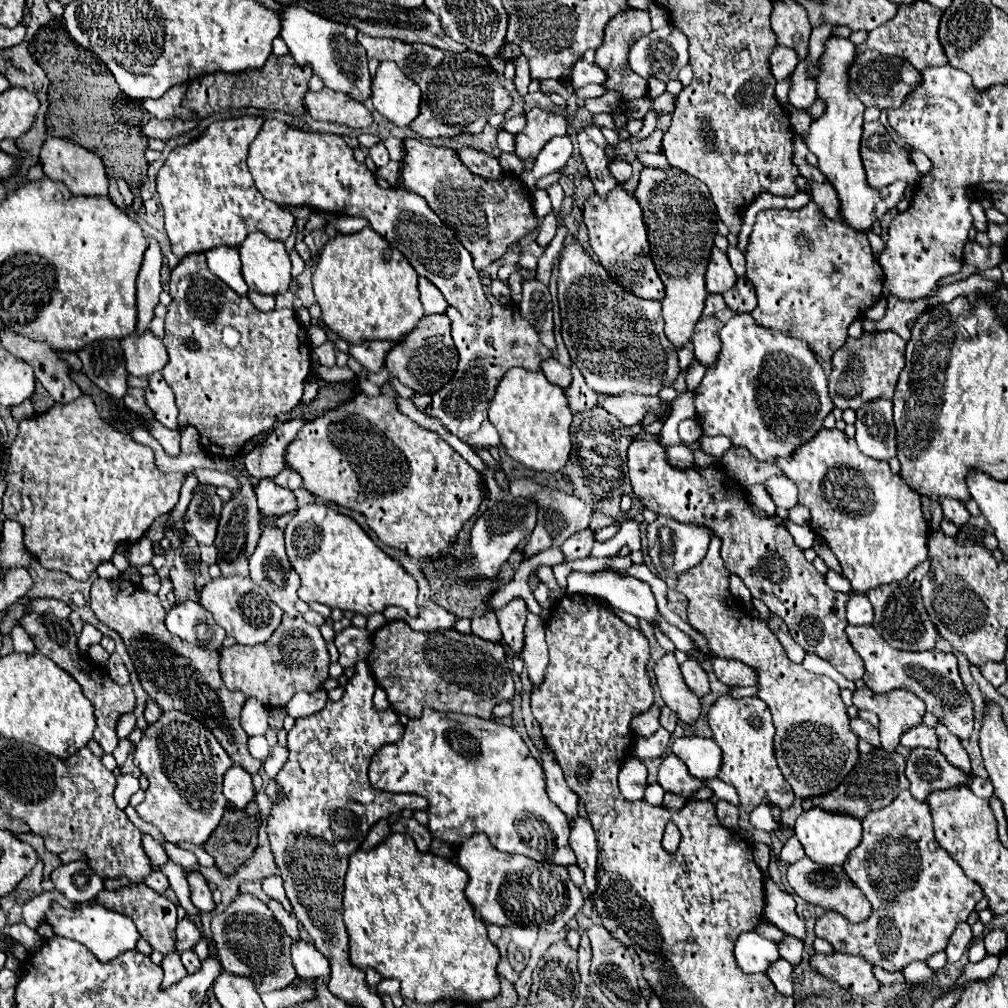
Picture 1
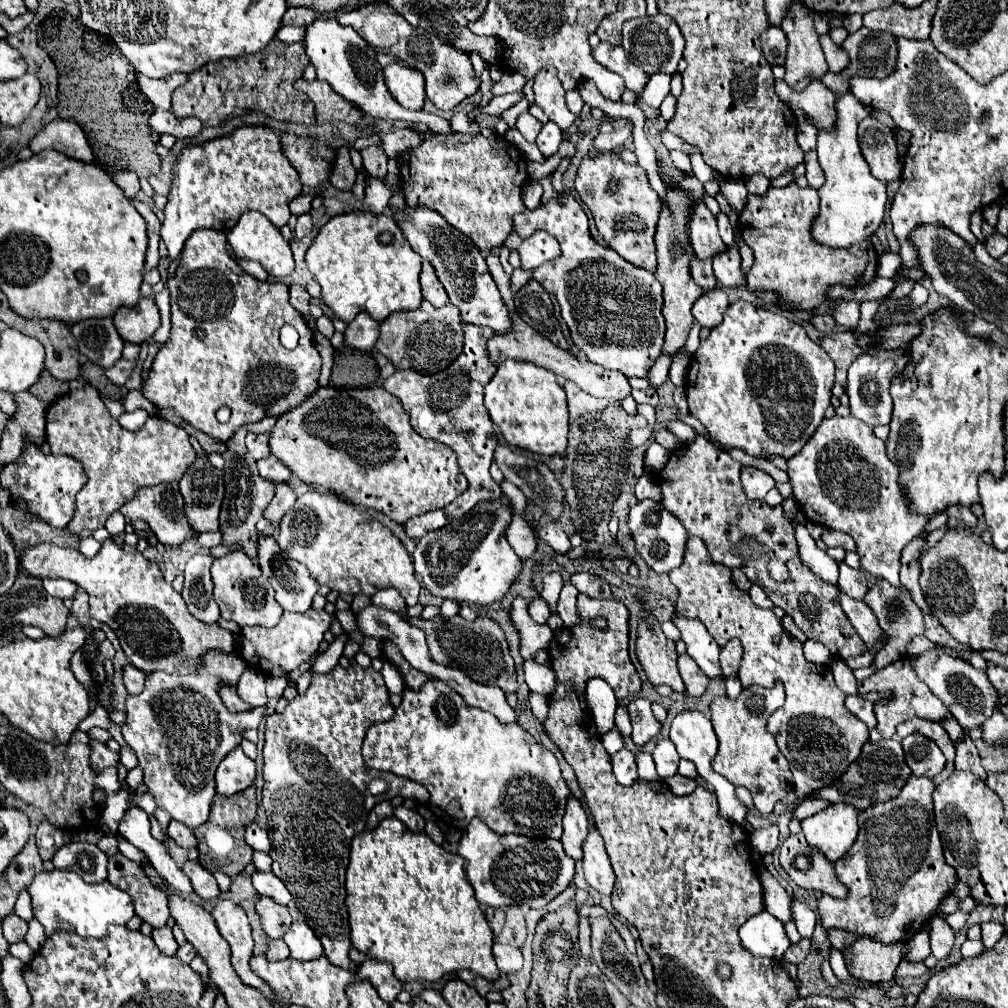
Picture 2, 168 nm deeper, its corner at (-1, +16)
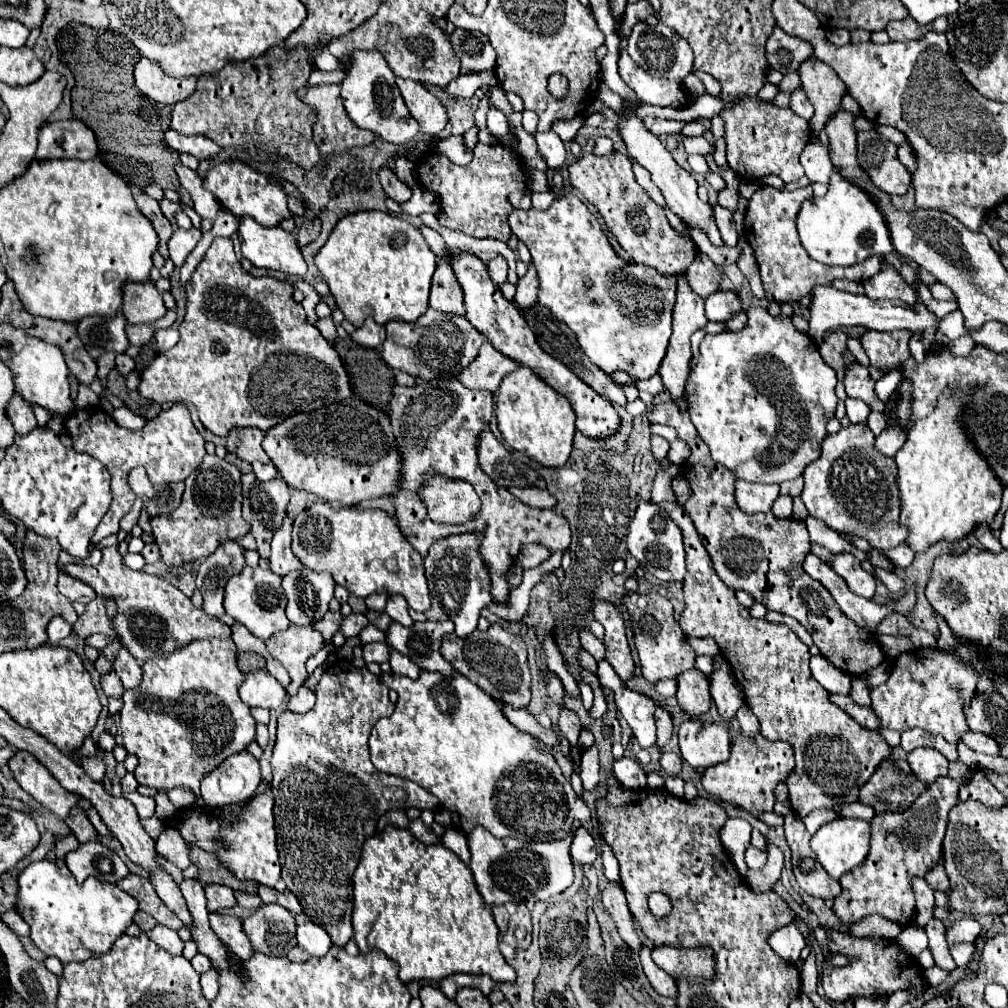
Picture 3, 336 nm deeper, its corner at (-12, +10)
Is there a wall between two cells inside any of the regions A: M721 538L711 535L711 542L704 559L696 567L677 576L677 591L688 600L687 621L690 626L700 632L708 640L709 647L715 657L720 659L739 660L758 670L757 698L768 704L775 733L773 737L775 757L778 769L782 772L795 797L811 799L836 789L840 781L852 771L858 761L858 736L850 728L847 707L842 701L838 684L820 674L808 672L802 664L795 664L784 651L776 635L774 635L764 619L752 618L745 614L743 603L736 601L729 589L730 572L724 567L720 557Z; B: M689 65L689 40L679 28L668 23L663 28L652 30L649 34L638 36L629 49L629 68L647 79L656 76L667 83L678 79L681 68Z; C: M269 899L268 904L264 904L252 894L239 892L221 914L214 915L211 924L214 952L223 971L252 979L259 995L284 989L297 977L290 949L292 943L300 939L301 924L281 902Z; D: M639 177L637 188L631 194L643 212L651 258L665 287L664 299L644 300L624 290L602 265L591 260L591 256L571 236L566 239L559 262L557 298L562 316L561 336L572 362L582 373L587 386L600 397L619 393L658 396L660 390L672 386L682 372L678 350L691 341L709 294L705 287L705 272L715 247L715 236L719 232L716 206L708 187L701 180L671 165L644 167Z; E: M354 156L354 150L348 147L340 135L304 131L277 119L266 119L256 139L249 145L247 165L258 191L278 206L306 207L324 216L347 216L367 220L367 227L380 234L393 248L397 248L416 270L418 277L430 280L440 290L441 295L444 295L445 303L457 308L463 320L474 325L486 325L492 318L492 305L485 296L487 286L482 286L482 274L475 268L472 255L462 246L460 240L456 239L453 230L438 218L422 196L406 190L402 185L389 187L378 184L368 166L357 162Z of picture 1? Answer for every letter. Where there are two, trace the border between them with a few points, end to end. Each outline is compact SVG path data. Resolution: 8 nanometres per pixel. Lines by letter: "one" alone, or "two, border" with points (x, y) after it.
A: one
B: one
C: two, border (267, 904), (275, 920), (295, 940)
D: two, border (659, 301), (660, 314), (664, 320), (663, 332), (678, 349)
E: one

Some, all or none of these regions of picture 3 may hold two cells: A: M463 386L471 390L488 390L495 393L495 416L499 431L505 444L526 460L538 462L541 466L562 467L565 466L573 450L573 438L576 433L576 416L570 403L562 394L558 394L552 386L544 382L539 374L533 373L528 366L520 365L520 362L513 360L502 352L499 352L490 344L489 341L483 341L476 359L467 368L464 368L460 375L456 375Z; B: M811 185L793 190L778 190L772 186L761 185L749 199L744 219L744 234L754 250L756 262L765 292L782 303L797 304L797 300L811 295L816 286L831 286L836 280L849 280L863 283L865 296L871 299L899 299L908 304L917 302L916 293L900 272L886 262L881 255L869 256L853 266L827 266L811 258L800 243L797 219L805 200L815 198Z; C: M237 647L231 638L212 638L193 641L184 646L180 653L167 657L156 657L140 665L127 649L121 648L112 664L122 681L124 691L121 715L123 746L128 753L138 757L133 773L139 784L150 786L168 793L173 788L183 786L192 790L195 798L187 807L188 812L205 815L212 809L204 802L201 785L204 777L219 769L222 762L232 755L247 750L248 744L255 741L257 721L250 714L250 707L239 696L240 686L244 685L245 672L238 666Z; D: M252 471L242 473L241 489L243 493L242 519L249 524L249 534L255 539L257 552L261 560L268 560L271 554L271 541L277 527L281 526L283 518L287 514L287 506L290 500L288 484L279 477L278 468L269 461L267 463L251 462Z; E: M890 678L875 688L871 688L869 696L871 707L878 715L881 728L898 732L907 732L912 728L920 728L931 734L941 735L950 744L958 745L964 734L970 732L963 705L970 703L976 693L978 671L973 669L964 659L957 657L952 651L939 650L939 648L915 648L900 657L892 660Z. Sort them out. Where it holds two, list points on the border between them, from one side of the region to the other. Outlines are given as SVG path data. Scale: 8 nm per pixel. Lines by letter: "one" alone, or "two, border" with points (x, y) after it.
A: two, border (521, 365), (508, 373), (494, 392)
B: two, border (883, 258), (879, 271), (862, 282)
C: two, border (141, 665), (142, 680), (135, 688), (124, 690)
D: two, border (252, 471), (262, 481), (278, 477)
E: one

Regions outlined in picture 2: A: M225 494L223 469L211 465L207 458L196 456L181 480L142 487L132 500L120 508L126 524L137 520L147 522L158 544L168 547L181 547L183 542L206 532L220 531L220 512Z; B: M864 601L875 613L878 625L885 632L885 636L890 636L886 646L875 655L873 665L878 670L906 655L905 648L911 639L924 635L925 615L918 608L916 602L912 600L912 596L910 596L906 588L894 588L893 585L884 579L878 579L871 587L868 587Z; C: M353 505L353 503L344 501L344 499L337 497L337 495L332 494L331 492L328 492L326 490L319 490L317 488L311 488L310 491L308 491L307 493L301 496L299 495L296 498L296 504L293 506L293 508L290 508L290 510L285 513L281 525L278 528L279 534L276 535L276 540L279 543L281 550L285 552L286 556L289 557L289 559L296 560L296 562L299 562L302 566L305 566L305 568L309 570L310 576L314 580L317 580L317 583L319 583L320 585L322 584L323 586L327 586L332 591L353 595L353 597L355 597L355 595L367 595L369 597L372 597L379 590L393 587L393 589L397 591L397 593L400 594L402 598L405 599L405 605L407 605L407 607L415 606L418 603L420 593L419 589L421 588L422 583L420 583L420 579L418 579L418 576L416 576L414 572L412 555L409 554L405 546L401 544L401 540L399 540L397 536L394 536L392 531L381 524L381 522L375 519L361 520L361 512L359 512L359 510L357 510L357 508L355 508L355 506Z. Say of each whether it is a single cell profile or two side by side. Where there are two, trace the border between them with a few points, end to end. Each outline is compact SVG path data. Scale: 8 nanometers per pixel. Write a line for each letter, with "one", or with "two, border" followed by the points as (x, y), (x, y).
A: two, border (178, 481), (177, 485), (182, 497), (184, 515), (188, 525), (196, 534)
B: one
C: one

